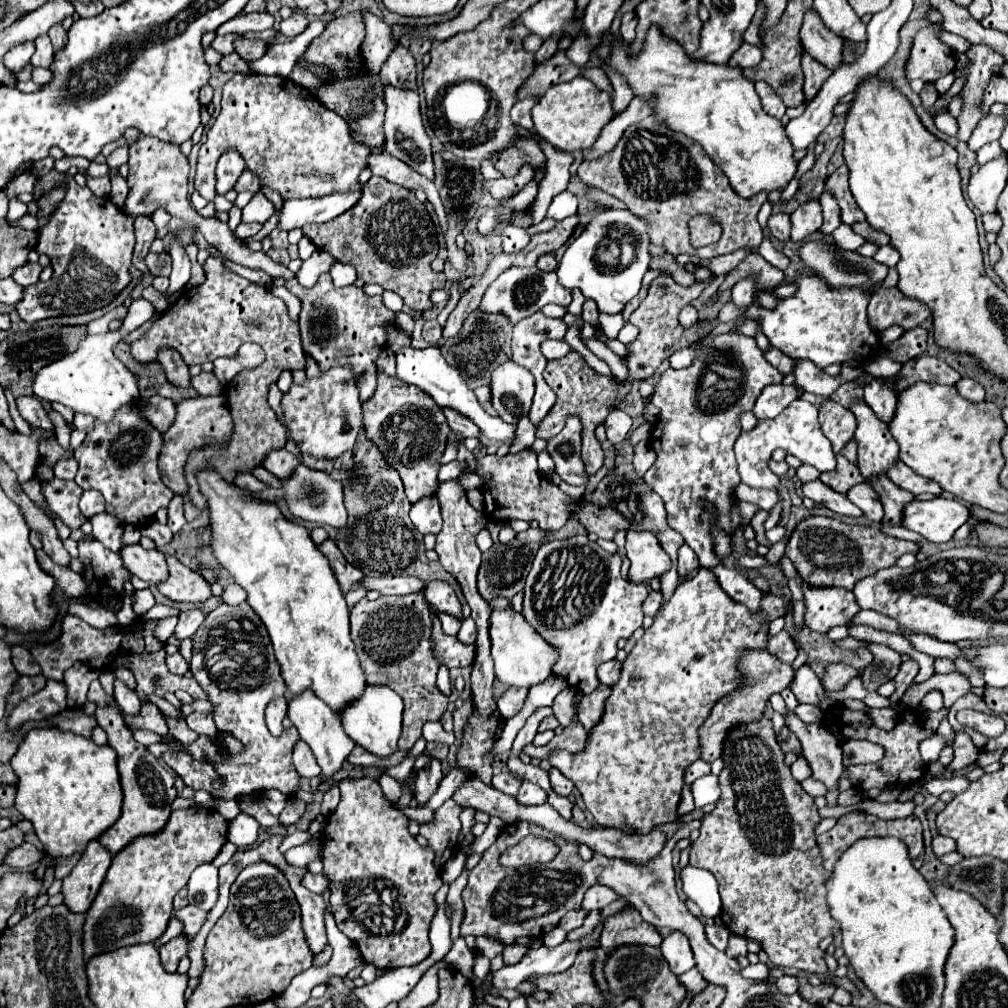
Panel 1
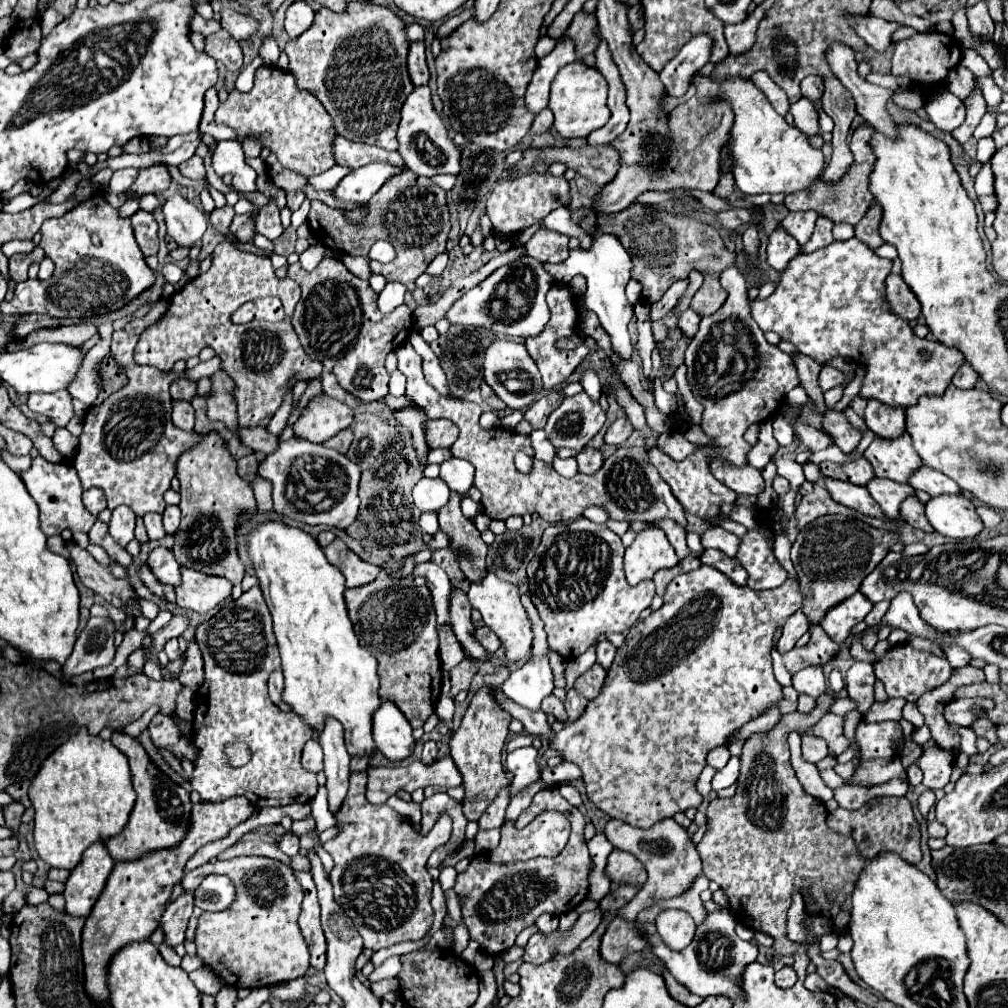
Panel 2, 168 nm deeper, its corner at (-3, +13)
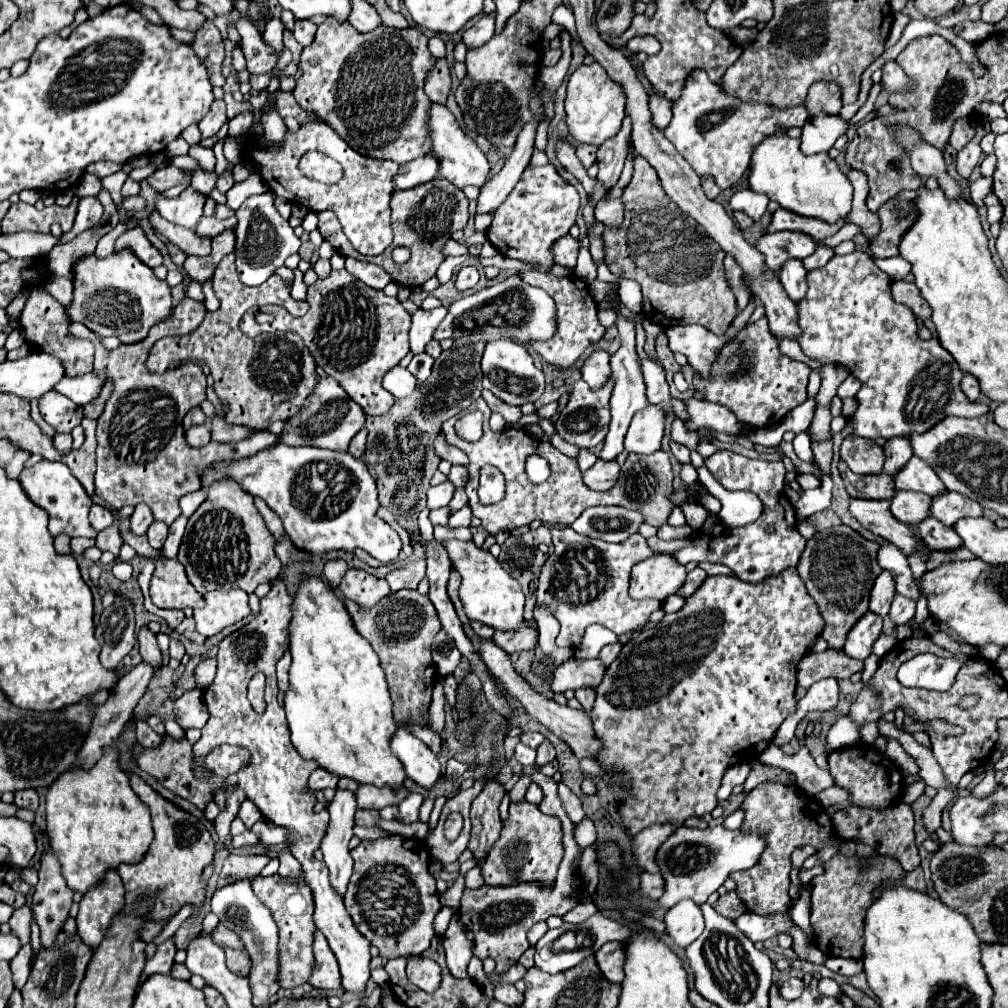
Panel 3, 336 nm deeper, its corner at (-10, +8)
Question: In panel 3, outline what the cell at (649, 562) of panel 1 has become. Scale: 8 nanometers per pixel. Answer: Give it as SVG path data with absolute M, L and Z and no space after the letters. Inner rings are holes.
M656 554L638 562L632 568L630 596L636 600L654 598L660 604L676 594L686 580L686 568L680 566L670 554Z

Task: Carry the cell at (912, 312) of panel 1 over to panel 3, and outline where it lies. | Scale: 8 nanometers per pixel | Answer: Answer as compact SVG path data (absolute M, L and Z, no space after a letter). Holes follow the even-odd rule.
M898 280L892 284L892 298L908 306L914 312L914 316L920 320L928 320L932 316L932 308L928 306L928 302L924 302L918 288L906 280Z

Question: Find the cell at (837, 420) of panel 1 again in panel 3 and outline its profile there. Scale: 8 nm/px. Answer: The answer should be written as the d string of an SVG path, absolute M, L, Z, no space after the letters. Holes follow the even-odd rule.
M848 436L840 446L840 458L854 474L880 474L884 466L884 450L872 440Z

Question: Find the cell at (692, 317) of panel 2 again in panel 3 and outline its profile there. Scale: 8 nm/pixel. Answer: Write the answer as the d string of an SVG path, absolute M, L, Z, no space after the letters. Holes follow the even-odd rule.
M752 300L742 310L742 314L738 314L738 322L732 324L730 330L722 336L716 336L714 332L710 332L708 328L704 328L700 324L666 328L666 336L670 340L670 350L684 354L688 358L688 364L694 368L694 372L698 376L710 378L710 368L712 368L712 360L716 360L716 352L720 352L720 348L728 340L732 340L732 336L736 332L740 332L740 328L748 322L754 308L756 308L756 302Z

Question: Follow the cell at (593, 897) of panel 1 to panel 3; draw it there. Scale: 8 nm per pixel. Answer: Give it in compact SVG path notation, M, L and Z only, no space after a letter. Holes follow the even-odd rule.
M652 824L634 836L634 854L638 858L638 866L648 872L658 872L656 852L664 840L672 836L676 830L674 824Z

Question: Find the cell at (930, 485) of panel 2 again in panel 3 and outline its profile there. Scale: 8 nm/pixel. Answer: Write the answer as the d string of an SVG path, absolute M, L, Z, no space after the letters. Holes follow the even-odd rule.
M946 492L944 496L934 498L930 510L932 510L932 516L946 526L954 526L956 520L960 520L962 516L972 516L972 518L984 516L984 510L980 504L976 504L974 500L958 492Z

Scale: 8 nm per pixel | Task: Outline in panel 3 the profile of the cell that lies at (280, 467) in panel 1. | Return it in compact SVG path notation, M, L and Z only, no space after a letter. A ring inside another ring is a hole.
M212 416L210 434L212 434L214 442L238 442L238 440L244 440L246 436L250 436L252 430L246 426L228 424L222 416Z

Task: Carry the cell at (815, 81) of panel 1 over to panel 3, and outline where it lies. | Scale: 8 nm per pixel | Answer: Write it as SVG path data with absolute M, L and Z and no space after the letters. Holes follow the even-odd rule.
M816 82L808 90L804 106L810 116L818 116L822 112L838 114L842 108L840 96L842 96L842 92L836 82Z

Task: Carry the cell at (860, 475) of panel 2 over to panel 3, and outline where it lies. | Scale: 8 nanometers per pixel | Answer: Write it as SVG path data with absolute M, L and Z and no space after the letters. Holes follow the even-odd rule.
M840 460L838 464L840 476L846 484L846 490L852 498L858 500L892 500L892 496L896 494L896 486L892 484L892 478L882 474L876 476L858 476L852 474L850 468L846 468L846 464Z

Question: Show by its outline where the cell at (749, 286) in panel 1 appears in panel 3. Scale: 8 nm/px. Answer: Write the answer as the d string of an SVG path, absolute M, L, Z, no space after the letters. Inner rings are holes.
M740 188L740 190L736 190L736 192L732 194L730 206L732 206L732 210L742 210L742 212L746 212L748 216L760 220L760 216L766 212L768 196L756 194L756 192L752 192L750 188Z

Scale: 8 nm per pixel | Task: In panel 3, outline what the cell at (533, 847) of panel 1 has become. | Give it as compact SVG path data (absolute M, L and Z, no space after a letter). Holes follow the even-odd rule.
M526 800L510 802L508 818L502 822L502 834L494 842L494 848L488 852L482 864L484 884L508 886L520 882L536 882L536 884L552 886L552 880L556 880L556 872L564 856L560 838L562 832L558 818L542 814L536 804L530 804Z

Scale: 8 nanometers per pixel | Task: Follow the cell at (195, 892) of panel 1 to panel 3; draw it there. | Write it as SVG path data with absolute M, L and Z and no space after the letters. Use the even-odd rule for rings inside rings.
M240 880L232 886L220 888L214 892L212 900L212 912L216 912L220 916L220 922L224 926L228 926L232 932L236 932L244 944L244 950L250 954L250 990L252 990L252 1004L254 1006L264 1006L282 986L278 982L278 928L276 922L272 920L272 912L256 898L256 894L252 892L252 882L250 880Z

